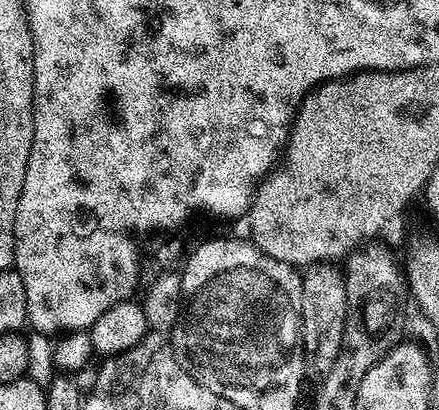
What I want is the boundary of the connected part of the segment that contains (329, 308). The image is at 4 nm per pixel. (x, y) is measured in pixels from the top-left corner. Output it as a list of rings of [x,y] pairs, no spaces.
[[[315,261],[302,268],[301,301],[299,302],[299,324],[306,362],[322,377],[337,359],[341,337],[347,320],[347,294],[344,272],[334,262]]]

